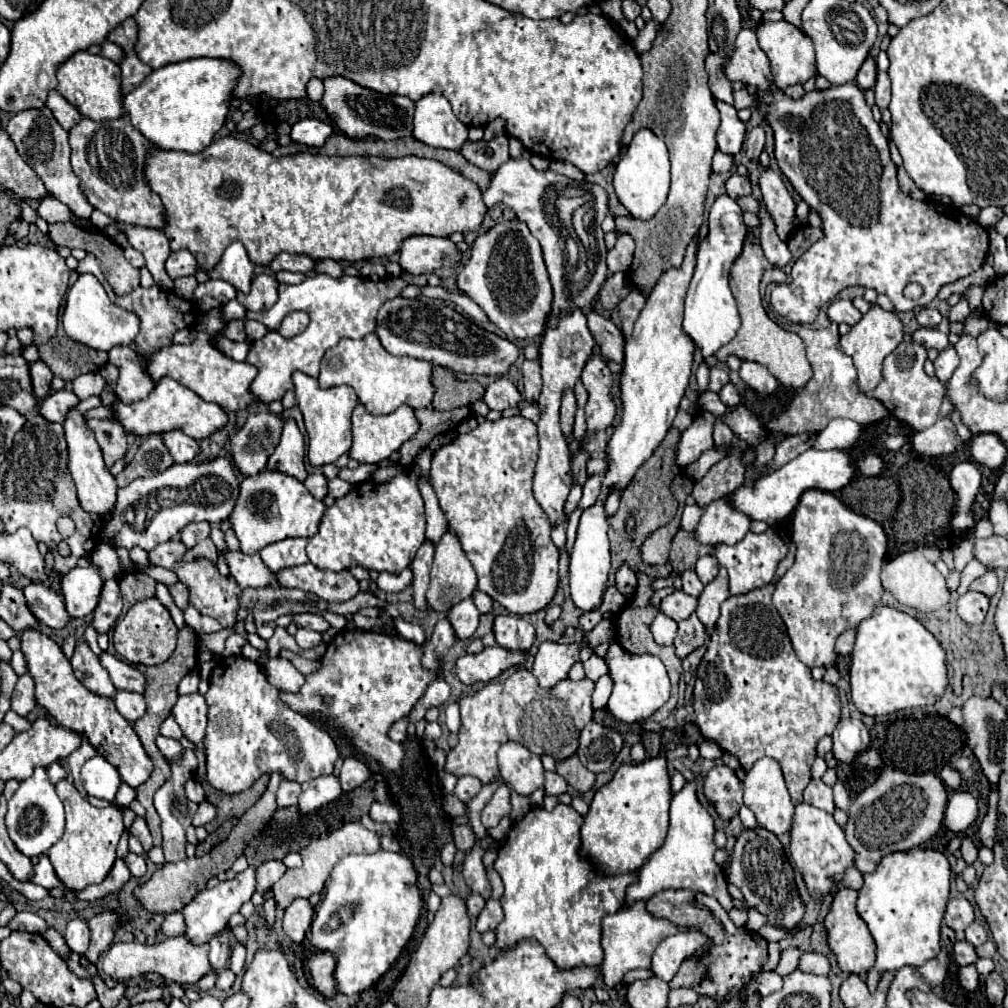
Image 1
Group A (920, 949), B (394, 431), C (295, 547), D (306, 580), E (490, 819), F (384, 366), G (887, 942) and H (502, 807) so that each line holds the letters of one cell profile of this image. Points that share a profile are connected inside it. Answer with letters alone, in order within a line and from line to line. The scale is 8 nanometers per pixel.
A G
B
C
D
E H
F

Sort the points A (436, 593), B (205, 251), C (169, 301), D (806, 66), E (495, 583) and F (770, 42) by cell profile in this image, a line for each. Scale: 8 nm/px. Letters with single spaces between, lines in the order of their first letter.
A
B
C
D F
E

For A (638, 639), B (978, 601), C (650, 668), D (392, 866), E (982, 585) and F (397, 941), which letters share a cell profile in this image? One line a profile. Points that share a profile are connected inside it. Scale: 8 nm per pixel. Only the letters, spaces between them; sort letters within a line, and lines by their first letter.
A
B
C
D F
E

